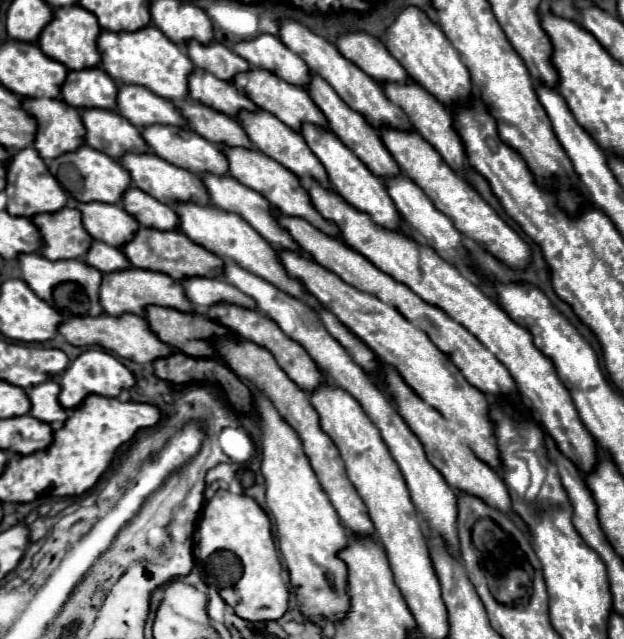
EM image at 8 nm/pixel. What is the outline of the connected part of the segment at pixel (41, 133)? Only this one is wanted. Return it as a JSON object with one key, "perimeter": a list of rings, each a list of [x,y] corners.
{"perimeter":[[[23,99],[23,109],[27,115],[31,115],[37,121],[37,133],[35,133],[35,143],[33,147],[39,151],[43,159],[55,159],[63,153],[75,151],[83,143],[83,121],[81,121],[81,111],[67,105],[63,99]]]}

